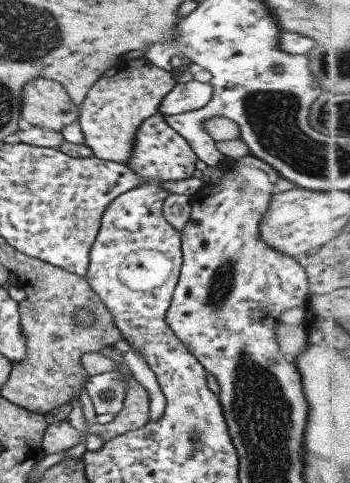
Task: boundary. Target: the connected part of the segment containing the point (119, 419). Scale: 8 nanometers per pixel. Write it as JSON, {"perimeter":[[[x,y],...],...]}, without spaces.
{"perimeter":[[[104,347],[99,352],[105,357],[110,357],[115,362],[115,373],[123,375],[126,383],[125,397],[122,403],[122,408],[114,415],[114,418],[106,424],[96,424],[91,428],[93,433],[97,433],[102,437],[102,442],[105,443],[111,438],[123,435],[137,428],[143,428],[148,422],[148,395],[147,392],[133,380],[131,372],[127,370],[127,366],[122,358],[122,353],[110,347]]]}

